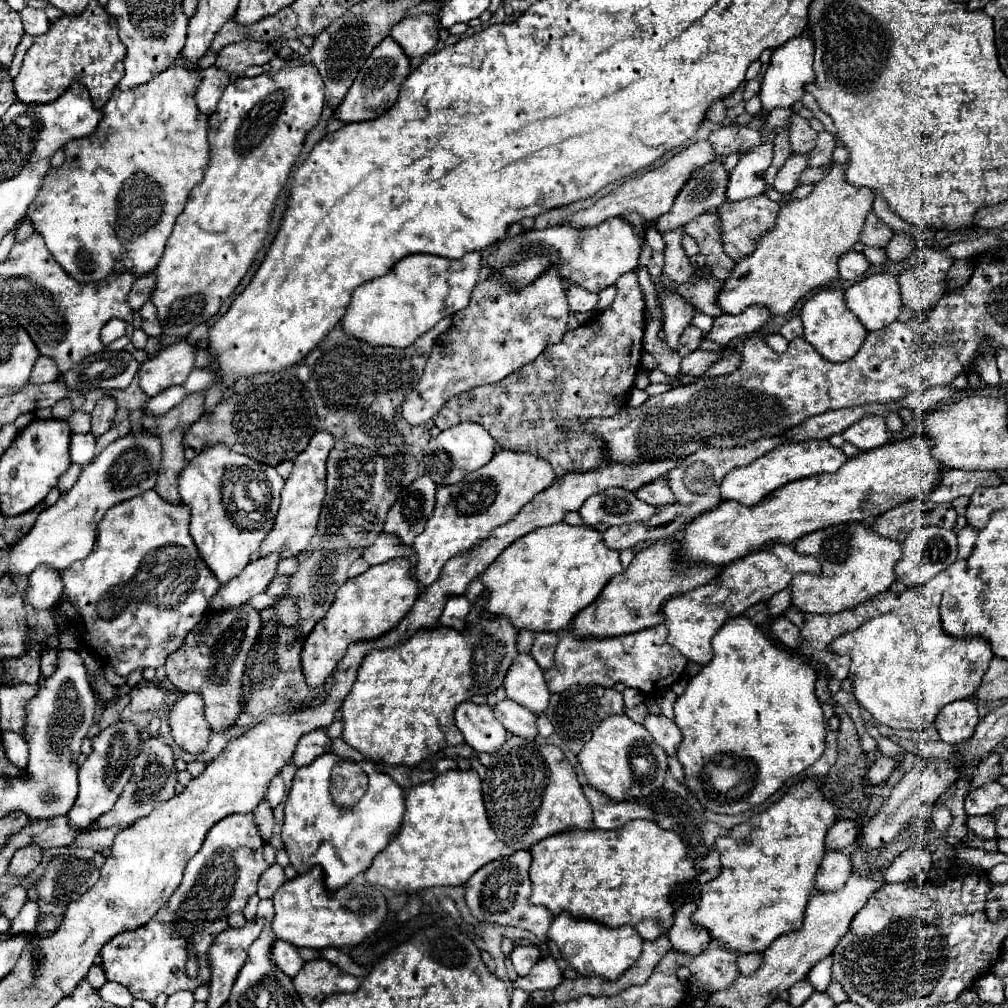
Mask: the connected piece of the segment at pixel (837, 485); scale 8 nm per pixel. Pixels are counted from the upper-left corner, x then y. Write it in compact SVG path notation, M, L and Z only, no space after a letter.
M919 434L919 436L911 436L907 440L899 440L869 452L861 452L855 458L849 458L837 472L833 474L819 474L819 476L811 476L807 480L797 480L791 484L785 484L783 488L777 488L775 492L771 492L771 496L765 496L759 504L747 508L739 502L721 502L715 510L701 514L699 518L695 518L685 530L683 530L683 540L681 542L681 550L679 554L683 556L683 562L705 562L705 564L715 564L715 566L723 566L723 564L731 564L733 560L739 560L751 552L757 552L765 546L769 546L771 542L781 542L781 544L793 544L797 538L827 528L827 526L835 526L835 524L845 524L845 522L869 522L869 518L881 516L883 512L903 504L905 500L911 498L919 498L925 496L927 492L931 492L935 488L935 484L939 484L939 476L943 476L943 472L947 472L947 468L943 464L939 464L939 460L935 460L931 456L931 440L927 440L927 436Z

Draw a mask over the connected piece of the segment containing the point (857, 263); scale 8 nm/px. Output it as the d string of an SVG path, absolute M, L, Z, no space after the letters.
M851 250L839 258L839 276L843 280L861 280L869 270L869 262L863 254Z

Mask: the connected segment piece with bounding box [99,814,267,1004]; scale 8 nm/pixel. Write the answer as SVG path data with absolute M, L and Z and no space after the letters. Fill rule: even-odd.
M231 814L219 820L205 836L201 850L189 860L185 876L169 902L141 928L123 932L103 944L101 968L107 980L125 984L133 998L155 1002L163 992L171 996L179 990L195 990L211 978L207 964L207 950L215 936L229 928L227 918L233 912L243 912L247 900L257 892L257 880L265 872L267 862L263 858L263 838L255 828L253 814ZM187 944L193 944L199 956L199 976L185 976Z

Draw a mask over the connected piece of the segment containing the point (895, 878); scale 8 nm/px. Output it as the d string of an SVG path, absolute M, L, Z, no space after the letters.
M909 848L907 852L903 852L899 858L893 860L893 864L883 872L883 882L891 884L891 882L907 882L913 876L931 870L931 858L929 852L925 848Z

